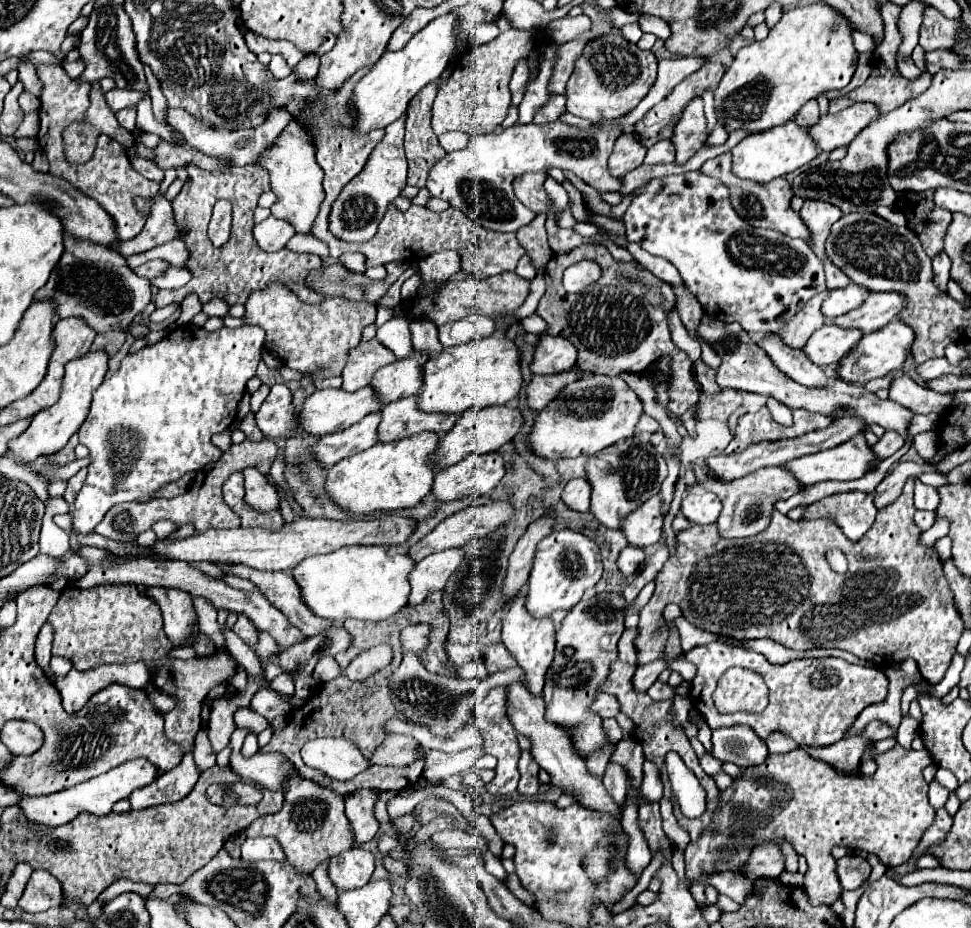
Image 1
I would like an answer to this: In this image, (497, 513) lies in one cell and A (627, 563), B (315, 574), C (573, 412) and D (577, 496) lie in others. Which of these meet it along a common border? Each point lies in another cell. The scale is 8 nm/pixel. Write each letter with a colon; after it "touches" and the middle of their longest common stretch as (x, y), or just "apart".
A: apart
B: touches (410, 557)
C: apart
D: apart

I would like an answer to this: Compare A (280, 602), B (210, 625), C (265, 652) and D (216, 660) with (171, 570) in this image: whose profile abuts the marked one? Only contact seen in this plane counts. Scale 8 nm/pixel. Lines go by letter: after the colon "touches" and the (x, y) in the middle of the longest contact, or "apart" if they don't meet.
A: touches (281, 612)
B: touches (207, 601)
C: touches (273, 638)
D: touches (103, 583)

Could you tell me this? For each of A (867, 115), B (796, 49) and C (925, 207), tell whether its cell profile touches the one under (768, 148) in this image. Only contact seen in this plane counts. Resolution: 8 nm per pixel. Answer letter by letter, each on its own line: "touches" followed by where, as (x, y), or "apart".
A: touches (812, 140)
B: touches (769, 129)
C: apart

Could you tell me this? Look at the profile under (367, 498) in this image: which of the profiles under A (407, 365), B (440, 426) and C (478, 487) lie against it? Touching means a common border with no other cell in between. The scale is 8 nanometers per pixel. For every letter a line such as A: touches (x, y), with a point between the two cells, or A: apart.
A: apart
B: touches (409, 437)
C: touches (431, 483)

